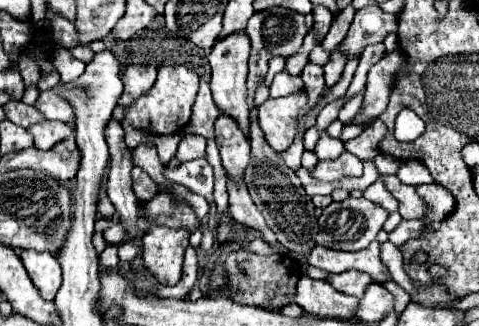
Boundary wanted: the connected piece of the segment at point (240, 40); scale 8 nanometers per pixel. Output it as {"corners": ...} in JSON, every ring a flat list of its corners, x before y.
{"corners":[[245,32,231,34,219,40,209,54,211,64,211,92,217,108,231,116,241,132,249,138,251,136,251,120,249,120,249,104,247,104,247,60,249,60,249,38]]}

